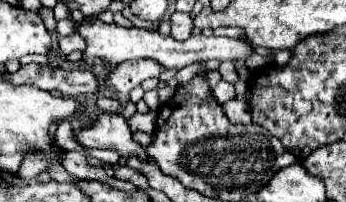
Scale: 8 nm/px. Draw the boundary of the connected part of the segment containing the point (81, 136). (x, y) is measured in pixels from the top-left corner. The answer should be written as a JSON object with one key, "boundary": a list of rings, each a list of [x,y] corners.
{"boundary":[[[99,113],[97,121],[91,127],[75,131],[75,139],[83,147],[115,149],[125,157],[129,153],[139,153],[141,159],[149,159],[145,155],[145,149],[133,141],[125,117],[117,113]]]}

